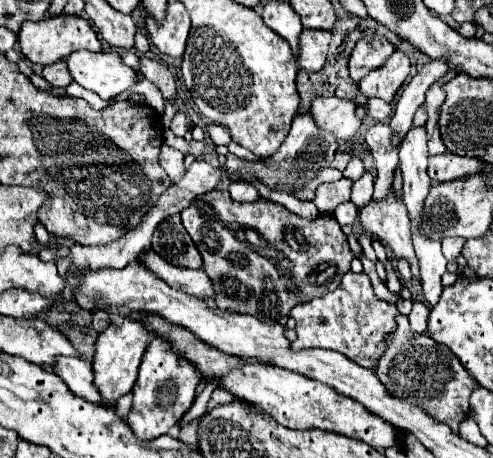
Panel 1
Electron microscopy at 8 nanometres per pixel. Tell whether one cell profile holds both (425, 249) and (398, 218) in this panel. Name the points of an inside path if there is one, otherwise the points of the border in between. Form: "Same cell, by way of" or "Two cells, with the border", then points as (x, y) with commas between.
Two cells, with the border (412, 235), (412, 243), (415, 249), (415, 254), (418, 256), (419, 266), (421, 267), (420, 281)

